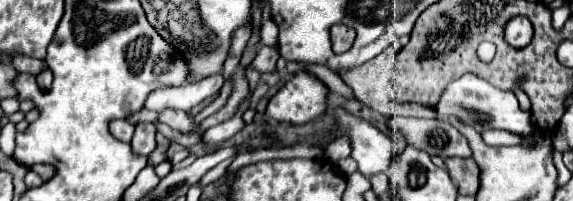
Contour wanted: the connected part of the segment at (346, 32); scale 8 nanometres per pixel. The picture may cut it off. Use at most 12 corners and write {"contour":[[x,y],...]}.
{"contour":[[346,25],[332,27],[332,49],[348,51],[356,33]]}

